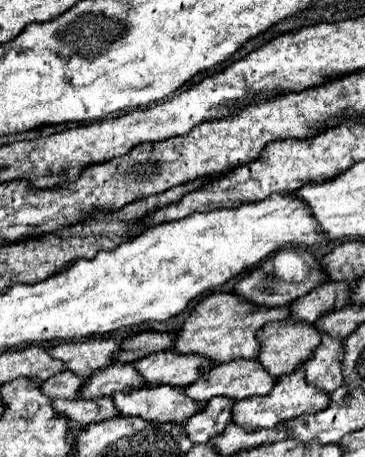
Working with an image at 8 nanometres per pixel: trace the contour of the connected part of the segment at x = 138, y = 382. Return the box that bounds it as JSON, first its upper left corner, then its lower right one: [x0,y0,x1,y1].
[82,363,146,399]

